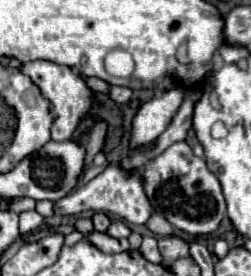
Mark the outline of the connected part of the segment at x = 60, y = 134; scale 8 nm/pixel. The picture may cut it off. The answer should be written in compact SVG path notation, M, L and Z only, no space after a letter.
M29 61L29 63L23 65L21 71L25 75L29 75L33 79L33 83L41 89L43 97L47 97L51 101L51 109L53 109L53 115L55 115L55 121L53 121L53 127L51 127L53 141L67 141L71 137L71 133L77 129L79 121L91 109L91 89L81 79L81 75L73 73L65 65L57 65L57 63L51 63L51 61Z

